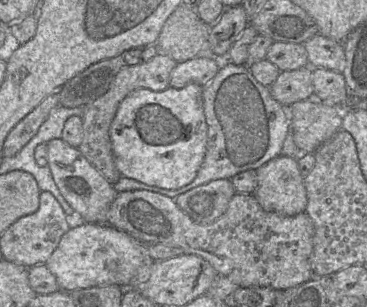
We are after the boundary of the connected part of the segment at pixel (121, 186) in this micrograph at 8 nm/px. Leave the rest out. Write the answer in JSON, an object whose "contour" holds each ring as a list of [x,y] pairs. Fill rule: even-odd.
{"contour":[[[222,60],[215,78],[203,86],[203,109],[208,126],[207,149],[203,163],[191,183],[176,190],[168,190],[121,176],[113,184],[115,190],[148,190],[174,200],[211,181],[231,179],[241,172],[257,170],[280,155],[297,160],[302,157],[292,133],[289,132],[287,108],[272,97],[269,87],[260,84],[245,65]]]}

